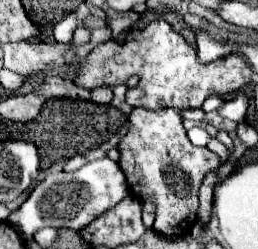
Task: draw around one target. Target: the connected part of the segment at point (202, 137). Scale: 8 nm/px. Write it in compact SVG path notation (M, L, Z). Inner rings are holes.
M202 126L190 128L190 130L188 130L188 138L190 138L190 142L192 142L194 146L206 146L206 144L212 140L212 136L210 136Z

